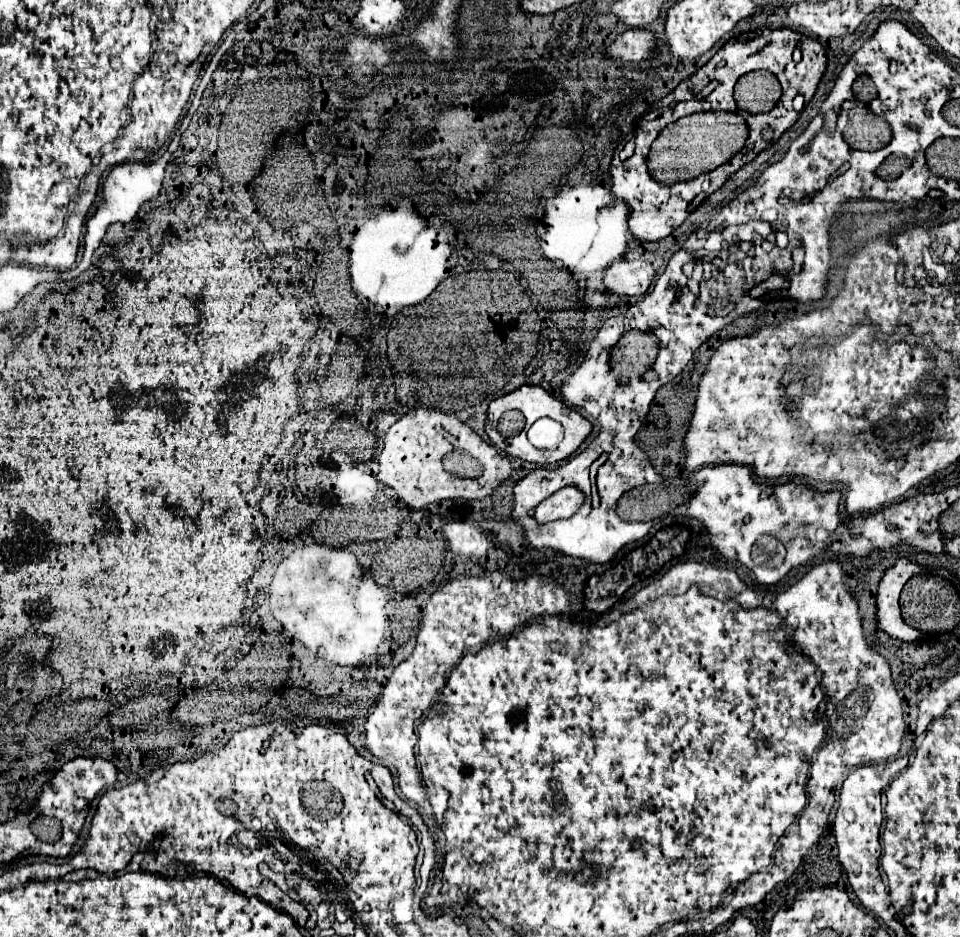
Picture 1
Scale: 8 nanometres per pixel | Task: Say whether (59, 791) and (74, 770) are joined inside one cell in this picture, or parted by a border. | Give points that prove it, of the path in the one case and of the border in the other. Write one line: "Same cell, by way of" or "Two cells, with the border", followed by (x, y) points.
Same cell, by way of (59, 776)

